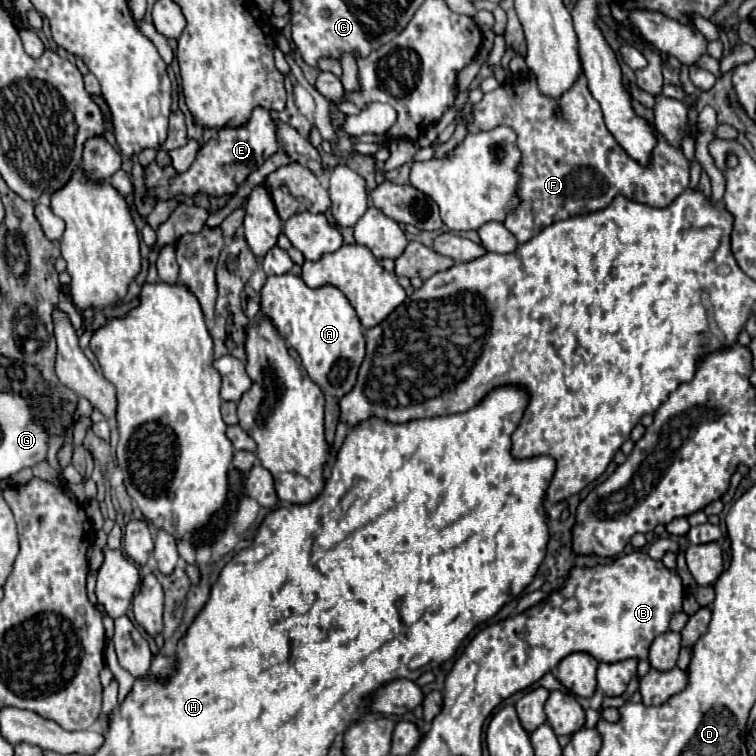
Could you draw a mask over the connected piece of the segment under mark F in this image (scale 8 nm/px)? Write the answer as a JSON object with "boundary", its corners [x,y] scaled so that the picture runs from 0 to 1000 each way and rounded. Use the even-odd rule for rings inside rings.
{"boundary":[[[701,98],[693,106],[672,108],[661,114],[653,122],[640,124],[640,130],[627,140],[627,161],[622,167],[622,175],[635,175],[635,172],[648,172],[656,169],[659,164],[669,164],[680,169],[685,177],[685,196],[690,198],[690,217],[688,217],[688,230],[690,230],[690,243],[688,243],[688,272],[683,280],[669,286],[667,299],[683,312],[685,323],[693,323],[704,317],[714,304],[722,299],[749,291],[754,286],[767,286],[767,283],[780,283],[799,278],[815,259],[825,259],[836,267],[854,270],[862,275],[881,275],[886,272],[899,257],[910,251],[913,243],[913,217],[905,209],[899,196],[889,196],[870,175],[870,193],[865,196],[862,217],[860,220],[847,220],[839,214],[810,183],[810,177],[802,172],[799,159],[796,159],[796,146],[794,138],[783,130],[772,98],[765,103],[765,108],[757,114],[754,122],[749,122],[741,132],[728,132],[712,122],[709,106]],[[735,138],[741,138],[743,153],[735,153]]]}

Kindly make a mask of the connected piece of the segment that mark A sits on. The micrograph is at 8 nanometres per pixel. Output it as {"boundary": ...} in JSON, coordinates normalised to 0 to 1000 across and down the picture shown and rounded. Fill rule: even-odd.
{"boundary":[[[384,360],[373,365],[354,365],[344,392],[344,413],[362,426],[378,455],[397,468],[399,484],[426,519],[442,526],[452,526],[463,519],[484,468],[484,447],[476,421],[458,392],[437,376],[410,381],[397,365]]]}

